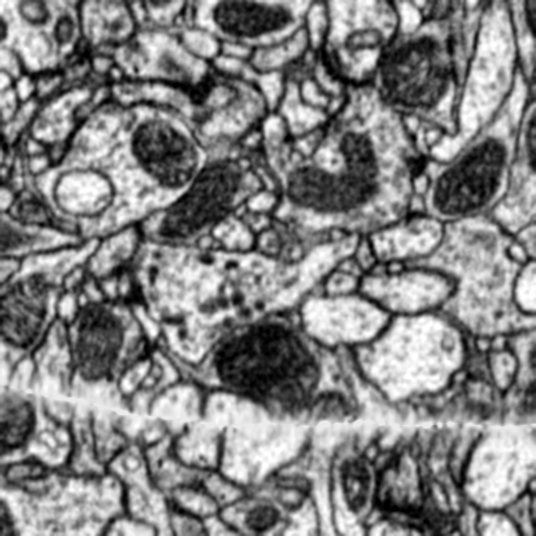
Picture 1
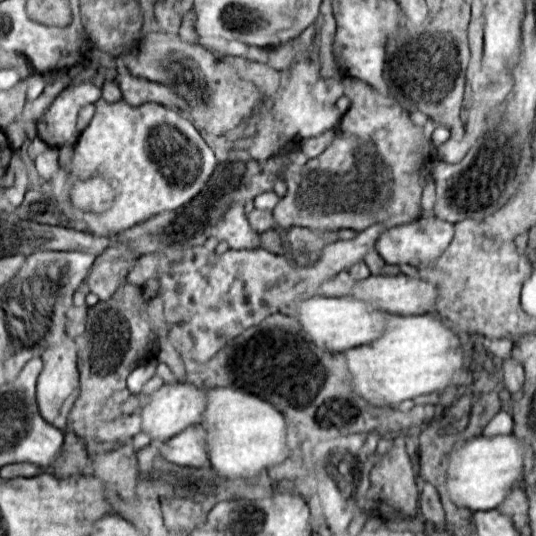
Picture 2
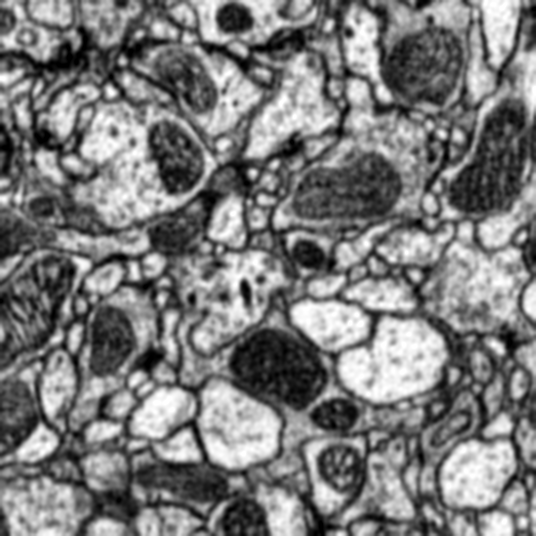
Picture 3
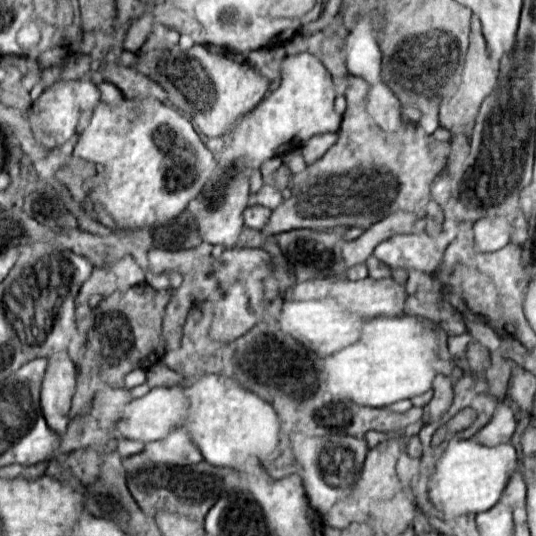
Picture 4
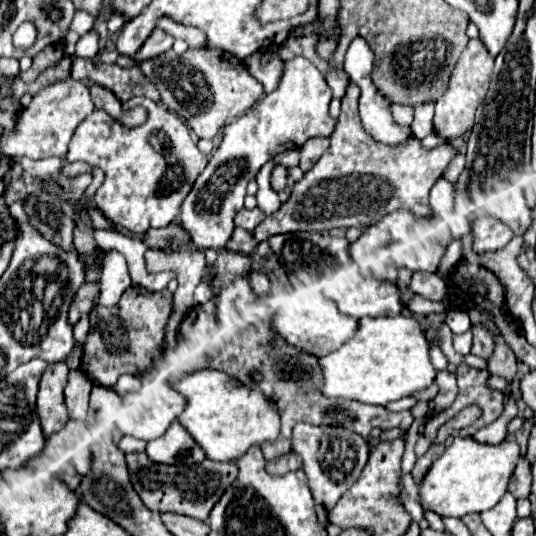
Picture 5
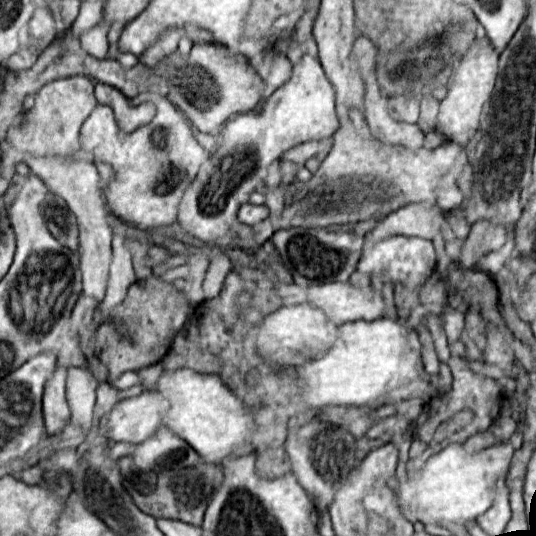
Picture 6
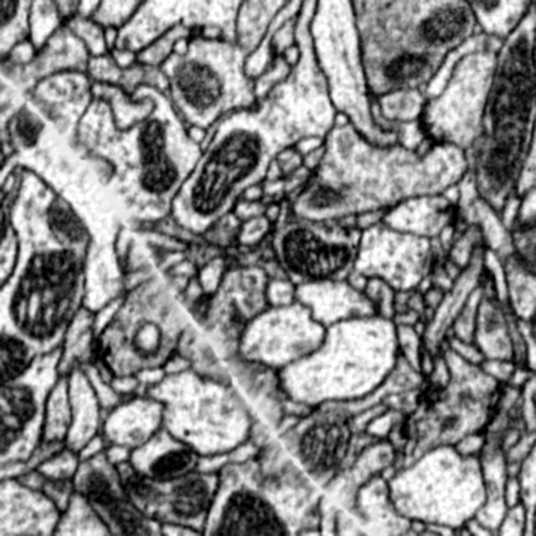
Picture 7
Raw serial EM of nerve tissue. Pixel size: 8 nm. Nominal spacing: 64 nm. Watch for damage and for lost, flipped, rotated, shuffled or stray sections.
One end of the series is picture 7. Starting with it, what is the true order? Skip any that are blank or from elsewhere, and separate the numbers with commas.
7, 6, 5, 4, 3, 2, 1

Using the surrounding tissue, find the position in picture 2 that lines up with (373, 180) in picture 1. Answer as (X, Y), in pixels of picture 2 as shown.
(380, 180)

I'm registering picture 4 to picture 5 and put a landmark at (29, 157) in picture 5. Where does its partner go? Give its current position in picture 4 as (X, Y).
(34, 154)

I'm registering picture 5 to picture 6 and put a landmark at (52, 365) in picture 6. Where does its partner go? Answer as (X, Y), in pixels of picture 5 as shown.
(47, 368)

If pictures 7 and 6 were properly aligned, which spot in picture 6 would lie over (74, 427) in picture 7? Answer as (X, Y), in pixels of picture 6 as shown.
(71, 423)

